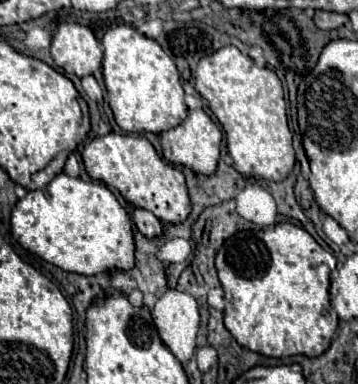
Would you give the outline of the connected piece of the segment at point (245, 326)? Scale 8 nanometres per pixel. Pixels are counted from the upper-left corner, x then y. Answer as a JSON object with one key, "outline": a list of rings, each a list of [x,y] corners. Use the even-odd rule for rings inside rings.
{"outline":[[[280,222],[274,228],[256,228],[256,230],[242,230],[238,234],[234,234],[232,238],[228,238],[222,248],[216,254],[216,272],[218,272],[218,280],[220,286],[224,290],[224,326],[228,328],[228,332],[236,338],[236,342],[252,352],[264,354],[264,356],[274,356],[274,358],[286,358],[286,356],[294,356],[294,354],[306,354],[306,356],[320,356],[322,352],[328,350],[332,334],[338,328],[338,316],[334,312],[334,308],[330,306],[330,274],[336,269],[336,258],[333,253],[323,248],[304,228],[290,224],[290,222]]]}

